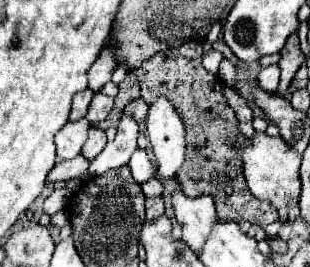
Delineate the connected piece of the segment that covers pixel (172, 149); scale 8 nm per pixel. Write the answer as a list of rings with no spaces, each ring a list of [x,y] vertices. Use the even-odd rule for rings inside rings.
[[[163,96],[149,106],[147,138],[159,162],[159,176],[173,178],[183,164],[185,128],[171,102]]]

